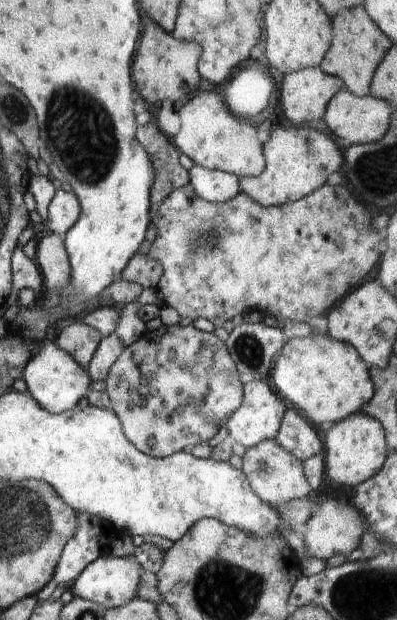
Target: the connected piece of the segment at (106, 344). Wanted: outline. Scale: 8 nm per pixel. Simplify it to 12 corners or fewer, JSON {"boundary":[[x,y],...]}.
{"boundary":[[117,334],[102,337],[87,365],[91,380],[105,380],[125,346]]}

